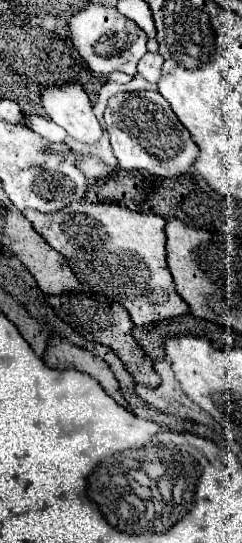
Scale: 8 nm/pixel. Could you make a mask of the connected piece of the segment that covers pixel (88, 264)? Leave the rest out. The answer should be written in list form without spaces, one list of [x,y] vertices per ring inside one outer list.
[[[84,200],[72,202],[52,214],[38,210],[24,210],[22,214],[32,222],[34,230],[68,260],[84,292],[102,294],[122,304],[136,326],[188,314],[188,304],[174,292],[166,264],[166,220],[162,216],[134,212],[114,202],[92,204]]]

